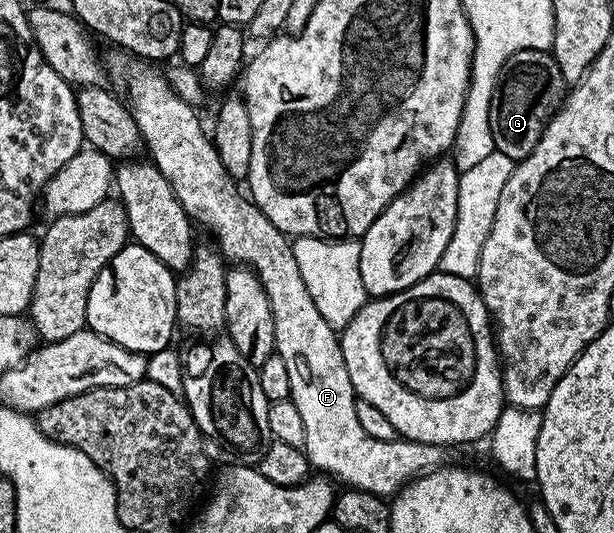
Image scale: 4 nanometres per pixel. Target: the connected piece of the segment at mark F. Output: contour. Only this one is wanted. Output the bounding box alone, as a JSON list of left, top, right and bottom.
[122,62,447,498]

